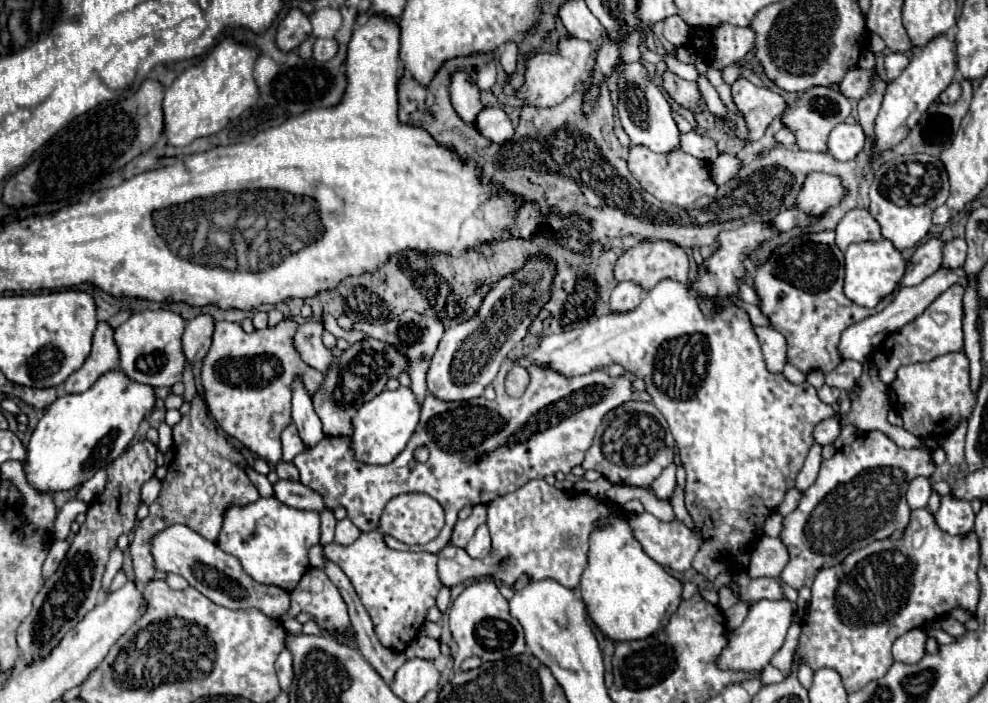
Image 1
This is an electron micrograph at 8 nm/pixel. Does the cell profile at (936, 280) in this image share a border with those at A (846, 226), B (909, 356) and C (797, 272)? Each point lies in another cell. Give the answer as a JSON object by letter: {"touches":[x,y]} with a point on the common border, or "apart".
{"A":"apart","B":{"touches":[931,303]},"C":{"touches":[846,329]}}

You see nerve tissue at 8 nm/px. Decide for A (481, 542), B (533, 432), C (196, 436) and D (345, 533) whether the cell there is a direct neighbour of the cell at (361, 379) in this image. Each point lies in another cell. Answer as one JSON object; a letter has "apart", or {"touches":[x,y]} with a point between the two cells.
{"A":"apart","B":{"touches":[338,435]},"C":"apart","D":"apart"}

